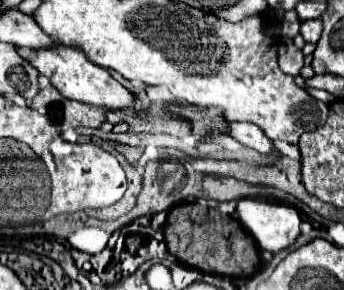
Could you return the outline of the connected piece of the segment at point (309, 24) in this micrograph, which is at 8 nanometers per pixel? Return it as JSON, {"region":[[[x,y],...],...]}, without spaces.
{"region":[[[312,19],[312,21],[302,21],[300,33],[304,37],[306,43],[318,43],[320,33],[322,33],[322,21],[320,19]]]}

